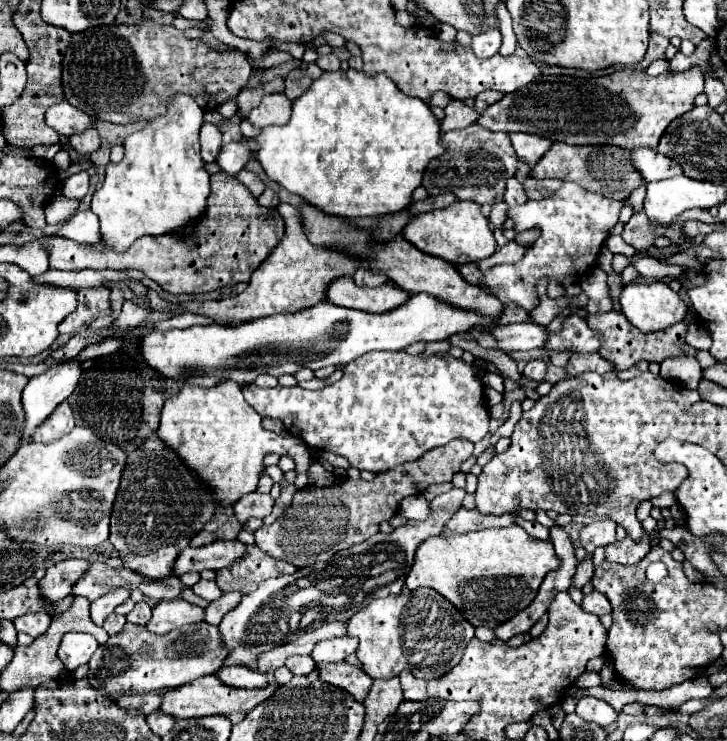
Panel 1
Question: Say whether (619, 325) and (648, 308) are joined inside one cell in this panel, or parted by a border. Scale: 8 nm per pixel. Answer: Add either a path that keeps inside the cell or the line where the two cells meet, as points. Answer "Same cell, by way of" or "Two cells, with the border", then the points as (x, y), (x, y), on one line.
Two cells, with the border (619, 310), (622, 310), (626, 319), (634, 327), (640, 329), (642, 333), (660, 332), (662, 329), (667, 329), (676, 323), (682, 322)

